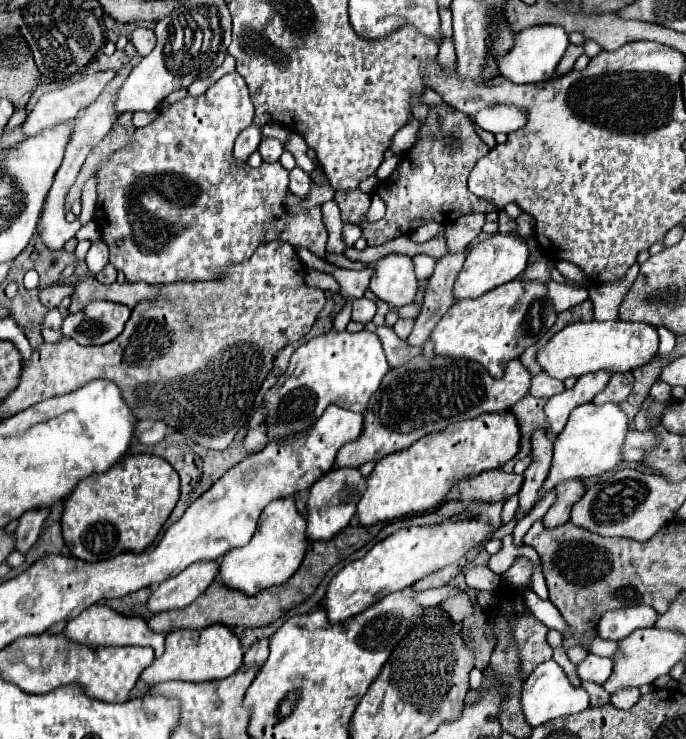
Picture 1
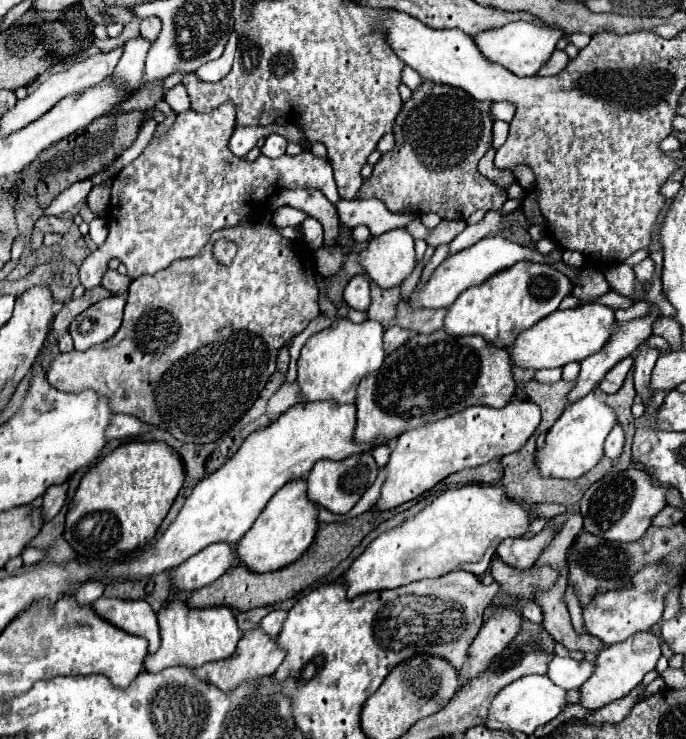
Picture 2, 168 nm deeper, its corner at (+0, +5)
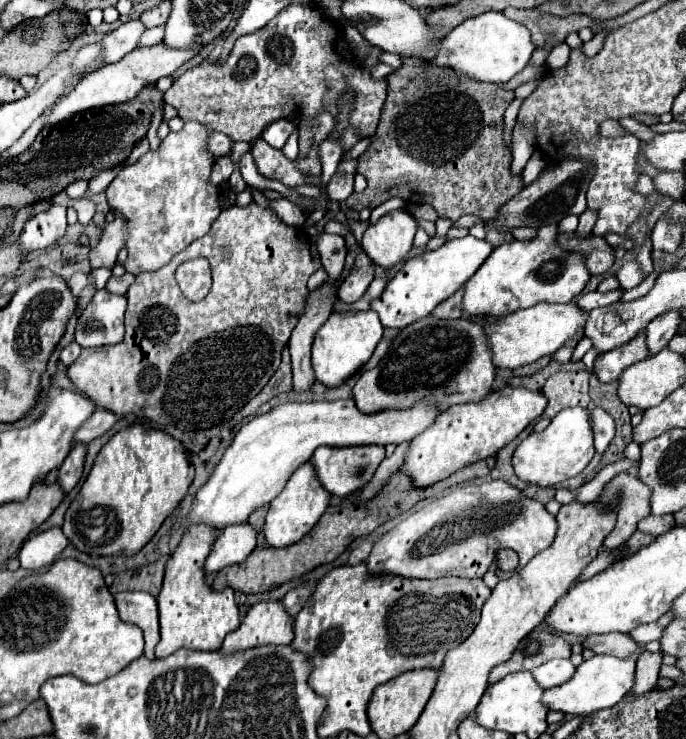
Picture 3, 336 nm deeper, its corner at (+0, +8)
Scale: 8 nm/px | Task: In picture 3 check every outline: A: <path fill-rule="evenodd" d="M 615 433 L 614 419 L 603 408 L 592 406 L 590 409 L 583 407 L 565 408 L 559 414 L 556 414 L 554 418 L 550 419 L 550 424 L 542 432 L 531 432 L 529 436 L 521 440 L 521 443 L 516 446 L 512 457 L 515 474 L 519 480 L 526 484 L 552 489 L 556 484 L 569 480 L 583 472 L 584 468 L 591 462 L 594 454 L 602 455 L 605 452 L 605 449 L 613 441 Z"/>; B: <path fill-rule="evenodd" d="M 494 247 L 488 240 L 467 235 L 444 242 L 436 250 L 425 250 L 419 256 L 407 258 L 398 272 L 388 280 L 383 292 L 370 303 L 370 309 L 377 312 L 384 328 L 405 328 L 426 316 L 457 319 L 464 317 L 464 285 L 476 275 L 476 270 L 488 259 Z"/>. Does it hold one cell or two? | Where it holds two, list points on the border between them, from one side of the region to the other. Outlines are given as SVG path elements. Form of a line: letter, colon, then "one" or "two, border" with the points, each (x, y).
A: two, border (589, 409), (588, 415), (591, 421), (593, 446), (596, 452)
B: two, border (463, 287), (459, 287), (449, 295), (431, 312), (432, 314)

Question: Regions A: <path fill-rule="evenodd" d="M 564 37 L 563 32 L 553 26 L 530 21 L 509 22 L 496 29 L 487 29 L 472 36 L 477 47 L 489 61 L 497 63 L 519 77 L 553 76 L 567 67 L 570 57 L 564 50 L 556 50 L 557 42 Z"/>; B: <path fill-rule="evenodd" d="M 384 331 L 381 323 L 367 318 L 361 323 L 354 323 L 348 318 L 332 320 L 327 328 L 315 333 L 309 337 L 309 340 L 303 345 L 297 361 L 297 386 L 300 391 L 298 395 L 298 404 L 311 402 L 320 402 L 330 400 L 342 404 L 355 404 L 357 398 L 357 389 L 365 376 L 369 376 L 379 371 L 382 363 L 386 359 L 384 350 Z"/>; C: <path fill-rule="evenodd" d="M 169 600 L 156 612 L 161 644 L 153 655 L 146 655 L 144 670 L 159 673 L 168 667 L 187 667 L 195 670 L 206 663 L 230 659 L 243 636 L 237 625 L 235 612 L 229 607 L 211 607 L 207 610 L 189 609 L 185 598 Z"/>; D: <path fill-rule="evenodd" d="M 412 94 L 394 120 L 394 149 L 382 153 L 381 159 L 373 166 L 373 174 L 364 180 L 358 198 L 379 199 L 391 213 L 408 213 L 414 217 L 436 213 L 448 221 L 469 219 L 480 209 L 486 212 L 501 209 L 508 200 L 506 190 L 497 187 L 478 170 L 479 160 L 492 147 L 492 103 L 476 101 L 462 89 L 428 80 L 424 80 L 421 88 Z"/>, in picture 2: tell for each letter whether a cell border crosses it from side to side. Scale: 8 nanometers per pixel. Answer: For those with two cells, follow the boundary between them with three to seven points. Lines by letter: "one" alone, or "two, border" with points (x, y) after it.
A: two, border (556, 50), (540, 68), (538, 73)
B: one
C: one
D: one

